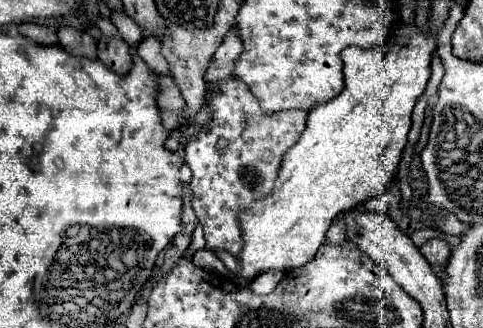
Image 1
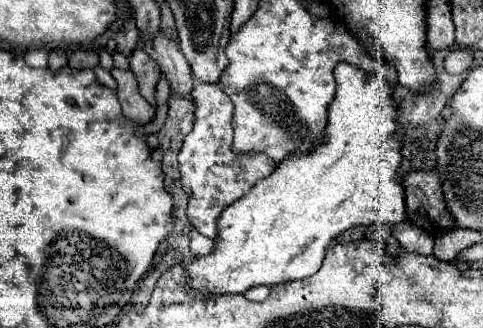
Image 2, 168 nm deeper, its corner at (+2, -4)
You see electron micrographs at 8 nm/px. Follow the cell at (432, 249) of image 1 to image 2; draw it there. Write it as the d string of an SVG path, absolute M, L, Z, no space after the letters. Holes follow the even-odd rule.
M403 221L399 225L393 225L393 235L401 243L405 251L413 251L419 255L433 255L433 237L427 235L421 227L413 225L411 221Z

